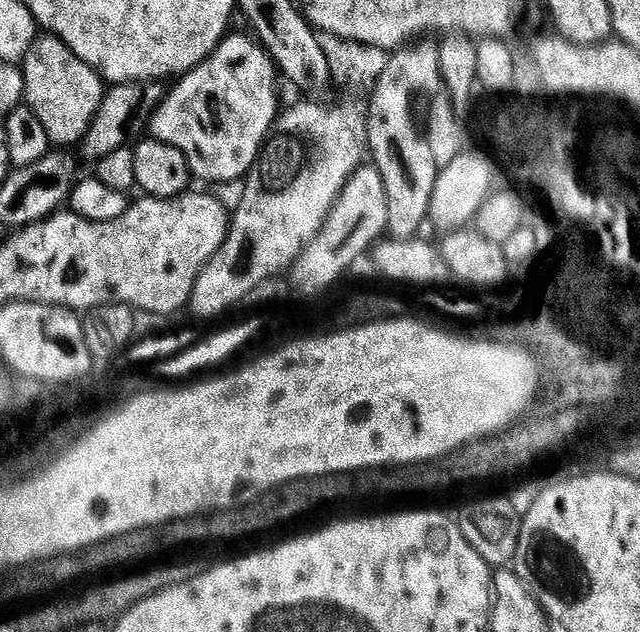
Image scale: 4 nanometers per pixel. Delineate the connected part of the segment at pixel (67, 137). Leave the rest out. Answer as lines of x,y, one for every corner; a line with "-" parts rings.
38,35
26,48
20,62
24,104
44,123
51,146
74,146
85,136
101,106
104,82
98,72
84,63
65,43
53,35

